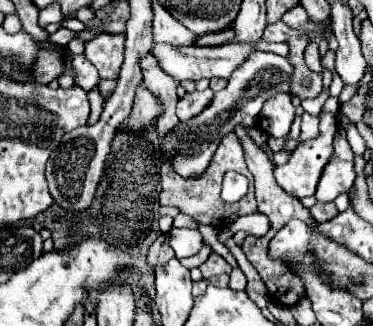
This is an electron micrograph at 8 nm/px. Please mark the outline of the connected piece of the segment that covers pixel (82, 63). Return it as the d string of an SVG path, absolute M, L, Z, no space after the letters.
M84 54L74 56L72 66L76 72L74 84L84 88L87 92L99 84L101 78L98 71L90 60L86 60Z

